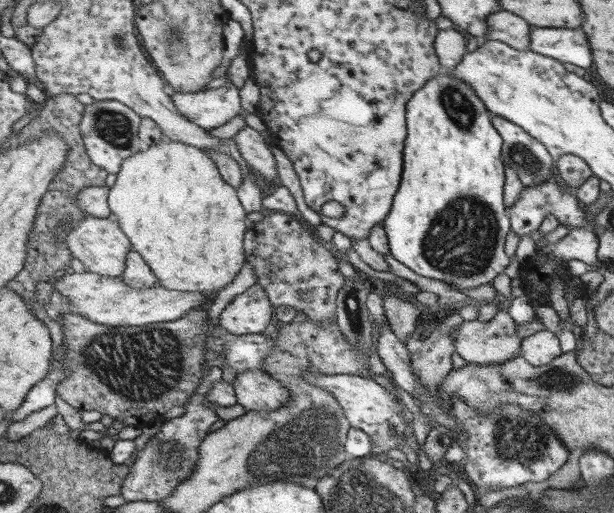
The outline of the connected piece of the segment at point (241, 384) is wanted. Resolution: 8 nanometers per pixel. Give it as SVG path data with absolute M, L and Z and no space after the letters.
M248 370L234 380L239 404L246 410L276 411L292 397L291 389L266 372Z

